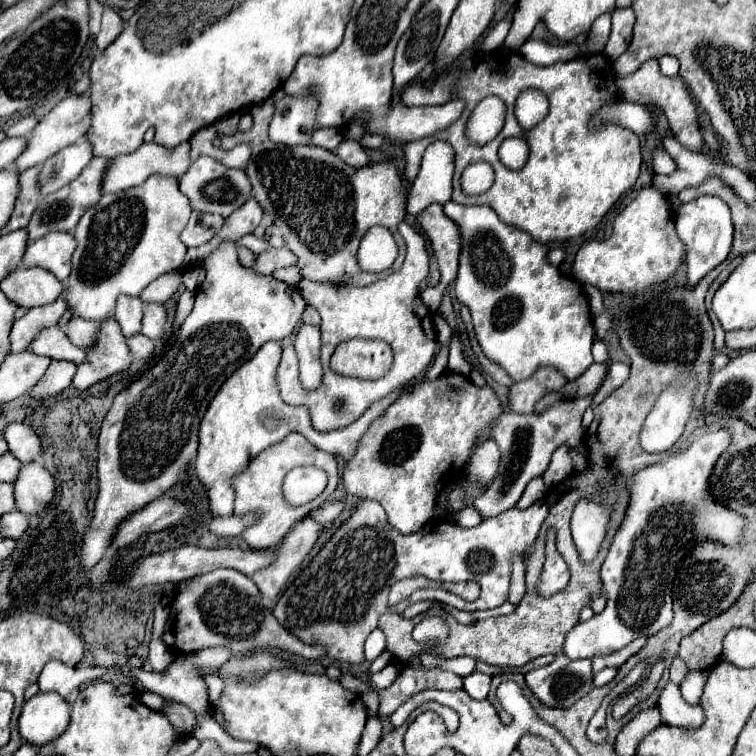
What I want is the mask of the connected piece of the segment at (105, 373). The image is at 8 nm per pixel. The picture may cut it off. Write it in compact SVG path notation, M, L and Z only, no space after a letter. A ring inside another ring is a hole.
M116 320L104 322L100 328L100 342L86 352L88 362L84 362L84 366L78 366L72 386L76 390L86 390L100 380L128 370L132 364L132 354L124 340L126 338L120 332Z

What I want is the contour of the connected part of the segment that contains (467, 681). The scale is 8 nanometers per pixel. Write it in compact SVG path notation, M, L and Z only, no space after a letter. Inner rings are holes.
M474 672L474 674L464 678L464 690L476 700L484 700L488 696L488 690L490 690L490 680L492 678L482 674L482 672Z

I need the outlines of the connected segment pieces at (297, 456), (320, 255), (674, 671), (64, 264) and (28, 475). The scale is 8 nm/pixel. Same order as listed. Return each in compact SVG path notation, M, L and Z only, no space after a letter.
M298 432L290 433L282 441L278 442L278 444L274 444L274 446L270 446L268 450L260 452L260 454L248 464L248 468L244 470L244 474L238 474L238 476L234 478L234 488L236 488L236 508L234 508L234 514L244 516L244 514L250 514L250 512L260 512L260 520L258 520L256 524L252 524L252 526L246 528L244 534L242 534L244 542L251 548L259 550L274 548L276 544L288 534L288 530L290 530L298 520L306 518L312 510L320 508L320 506L328 500L330 492L324 490L324 492L320 494L320 498L316 498L316 500L312 500L312 502L308 502L308 504L304 504L304 506L294 508L294 506L286 504L286 500L284 500L284 496L282 496L282 480L284 480L284 476L286 476L292 468L303 466L303 456L306 464L318 466L318 468L326 472L327 476L333 476L333 479L328 479L327 484L332 483L332 480L334 482L335 477L338 477L339 481L339 470L335 456L315 449L313 445Z
M264 100L262 104L254 106L254 126L248 132L236 132L232 136L220 136L222 148L230 150L236 144L248 144L252 150L250 162L248 162L248 178L254 188L254 196L258 204L274 218L274 224L280 228L286 246L298 256L298 266L304 278L312 282L332 282L338 286L368 286L374 282L374 276L368 276L360 270L356 252L362 236L372 226L386 226L398 242L400 254L404 254L404 240L398 234L398 224L406 216L406 200L412 182L404 180L394 164L374 164L354 170L346 162L342 162L334 152L318 148L318 146L276 146L268 140L268 124L274 114L274 102Z
M675 657L669 671L670 680L680 684L688 671L685 662L680 657Z
M52 232L36 242L32 242L22 258L24 268L44 268L52 272L60 282L64 282L70 274L72 250L76 248L76 240L70 232Z
M24 464L20 478L14 482L16 508L24 514L40 514L56 496L56 482L52 474L40 464Z

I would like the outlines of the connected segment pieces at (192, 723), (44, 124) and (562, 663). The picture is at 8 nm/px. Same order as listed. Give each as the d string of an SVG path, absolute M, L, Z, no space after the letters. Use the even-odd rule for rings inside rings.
M170 702L162 712L164 712L164 714L168 716L168 720L176 726L176 732L178 732L180 736L190 736L190 734L194 732L194 728L196 728L196 714L194 714L188 706Z
M70 94L68 98L64 98L60 104L56 104L38 124L36 128L30 132L28 140L26 140L26 148L24 152L16 158L14 162L14 170L18 174L22 174L24 170L32 168L32 166L38 166L42 162L46 162L52 154L60 152L62 148L74 144L76 140L84 138L84 130L88 130L88 114L90 114L90 102L88 102L88 94Z
M558 654L552 664L528 672L526 684L546 706L570 708L590 692L592 676L590 660L570 660Z

